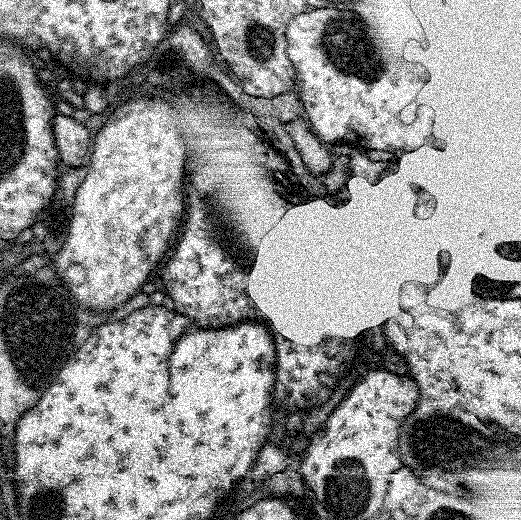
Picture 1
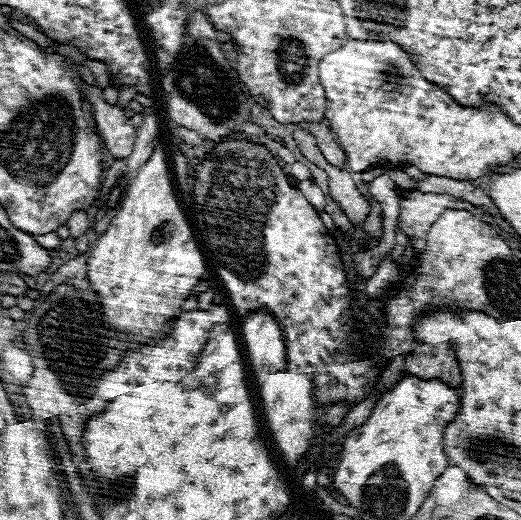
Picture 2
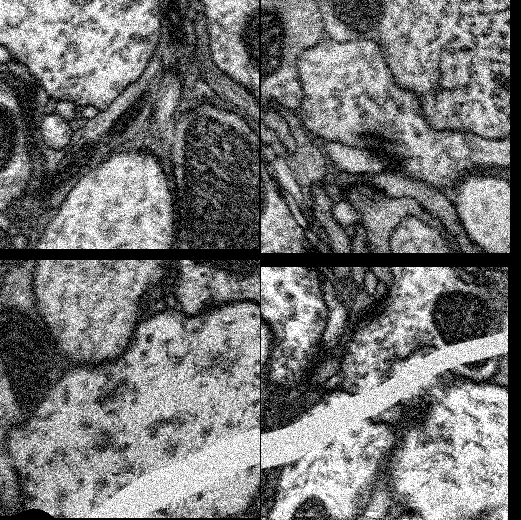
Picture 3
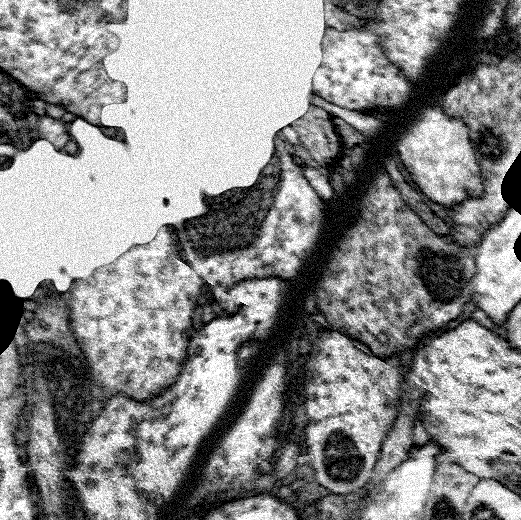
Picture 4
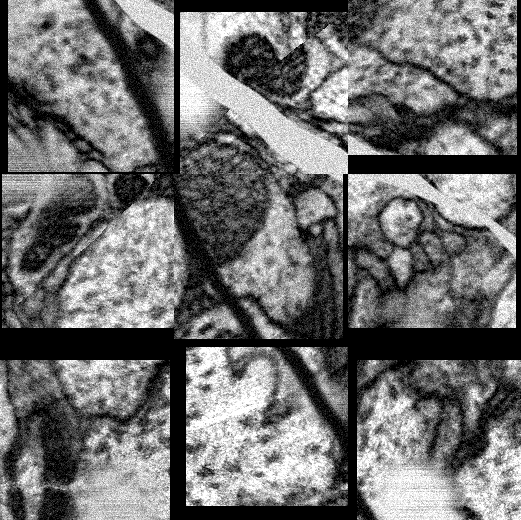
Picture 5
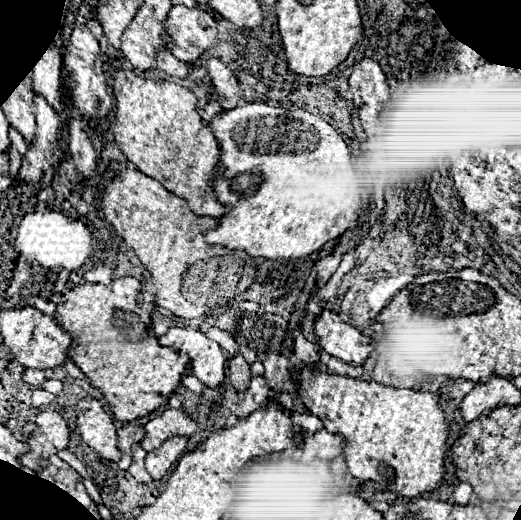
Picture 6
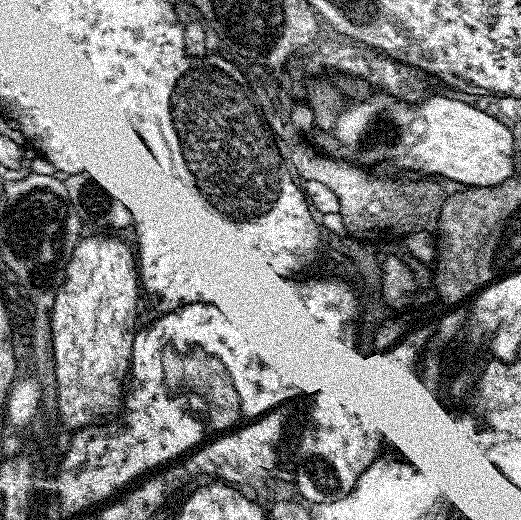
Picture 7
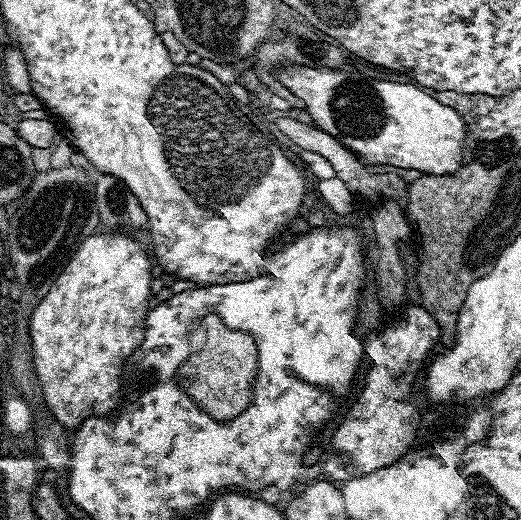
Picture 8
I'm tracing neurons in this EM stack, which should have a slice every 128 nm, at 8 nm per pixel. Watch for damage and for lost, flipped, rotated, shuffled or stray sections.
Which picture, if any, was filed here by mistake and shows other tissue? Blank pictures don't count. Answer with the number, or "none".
6

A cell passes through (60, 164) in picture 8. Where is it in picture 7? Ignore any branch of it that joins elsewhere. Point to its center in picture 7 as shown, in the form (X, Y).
(8, 175)

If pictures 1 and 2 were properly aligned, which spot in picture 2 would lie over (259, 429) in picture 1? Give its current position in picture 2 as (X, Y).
(288, 439)

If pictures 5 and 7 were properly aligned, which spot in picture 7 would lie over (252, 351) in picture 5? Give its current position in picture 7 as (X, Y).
(182, 372)

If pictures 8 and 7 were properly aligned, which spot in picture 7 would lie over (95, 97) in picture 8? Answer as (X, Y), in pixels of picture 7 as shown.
(107, 72)

